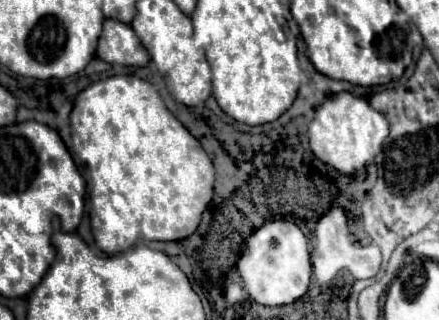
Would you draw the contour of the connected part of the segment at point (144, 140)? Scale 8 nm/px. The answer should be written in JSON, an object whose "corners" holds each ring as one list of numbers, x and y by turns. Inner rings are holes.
{"corners":[[131,74,111,76,91,84,75,98,71,135,71,149,79,162,77,168,86,182,91,230,103,252,123,252,139,236,143,240,183,240,197,230,201,214,213,198,215,168,199,140,165,108,153,84]]}

